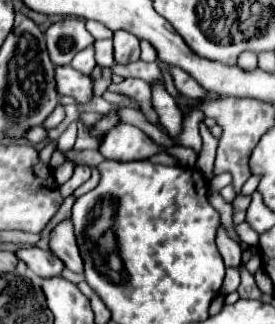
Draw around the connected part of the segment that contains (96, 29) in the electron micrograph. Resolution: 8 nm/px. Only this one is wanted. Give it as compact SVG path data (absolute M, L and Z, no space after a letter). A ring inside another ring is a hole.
M86 23L86 29L92 33L94 39L112 39L112 31L106 29L102 23Z

